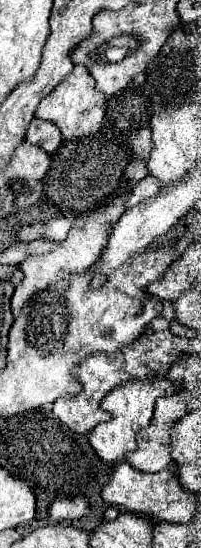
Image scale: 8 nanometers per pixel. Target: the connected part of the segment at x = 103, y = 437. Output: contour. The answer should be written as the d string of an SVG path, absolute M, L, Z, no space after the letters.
M150 378L150 380L132 380L108 392L100 408L110 414L110 420L98 424L98 428L94 428L90 434L90 444L94 446L96 454L104 462L118 462L126 452L132 452L136 448L136 434L150 424L156 398L172 396L178 392L178 388L180 384L172 384L168 378Z

